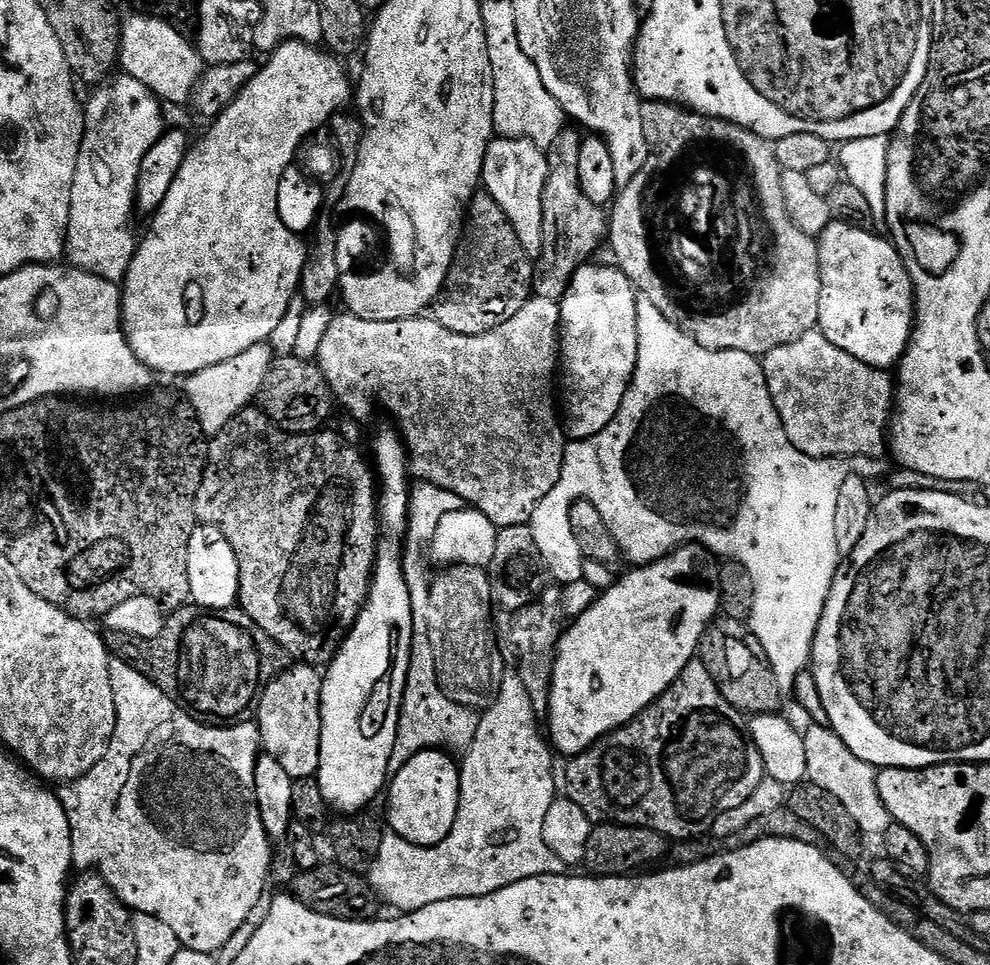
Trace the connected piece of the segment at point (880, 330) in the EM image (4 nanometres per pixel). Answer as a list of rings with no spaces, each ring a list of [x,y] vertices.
[[[833,222],[826,226],[820,237],[820,282],[822,292],[818,298],[818,330],[834,342],[838,350],[854,354],[858,362],[866,362],[875,368],[892,370],[900,363],[908,349],[914,323],[914,293],[912,279],[904,260],[891,239],[884,240],[875,231],[855,228],[852,224]]]

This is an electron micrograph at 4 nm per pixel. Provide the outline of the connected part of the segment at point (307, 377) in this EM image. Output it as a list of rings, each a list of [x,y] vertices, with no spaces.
[[[294,354],[273,359],[258,397],[260,411],[284,432],[311,434],[321,431],[334,409],[334,397],[319,367],[311,360],[300,360]]]

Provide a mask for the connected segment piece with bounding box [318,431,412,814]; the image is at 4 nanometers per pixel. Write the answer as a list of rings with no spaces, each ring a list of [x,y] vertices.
[[[395,431],[380,432],[372,444],[374,472],[378,477],[378,519],[380,539],[376,545],[376,566],[372,573],[372,588],[356,624],[344,637],[332,663],[327,665],[322,679],[322,738],[320,739],[320,770],[318,779],[324,801],[340,814],[356,814],[376,795],[385,791],[390,777],[390,754],[394,750],[394,738],[398,730],[400,707],[406,690],[406,674],[410,670],[412,649],[412,615],[410,614],[410,590],[406,590],[406,578],[402,574],[402,545],[408,530],[408,489],[410,473],[406,445]]]

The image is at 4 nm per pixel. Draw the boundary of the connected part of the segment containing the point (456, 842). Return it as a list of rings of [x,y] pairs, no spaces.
[[[508,674],[500,681],[500,690],[483,709],[478,734],[463,753],[460,769],[460,805],[454,830],[441,844],[432,848],[414,846],[395,834],[386,834],[378,850],[378,858],[366,873],[366,879],[377,897],[401,913],[417,912],[434,902],[454,898],[478,898],[494,894],[514,882],[531,876],[563,876],[566,867],[561,858],[551,852],[543,840],[543,820],[553,800],[558,796],[558,776],[552,773],[554,752],[542,735],[536,711],[530,706],[530,694],[522,686],[522,678]]]

